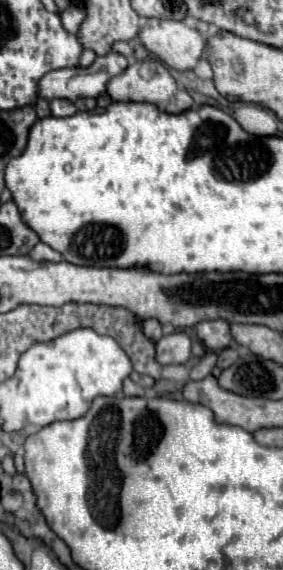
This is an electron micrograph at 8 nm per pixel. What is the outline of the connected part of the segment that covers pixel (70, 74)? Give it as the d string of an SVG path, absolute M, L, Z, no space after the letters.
M106 53L96 57L96 61L86 67L70 67L70 69L56 69L46 73L38 81L38 95L42 99L68 99L76 101L80 97L98 97L104 89L108 79L120 75L128 67L128 59L120 53Z

